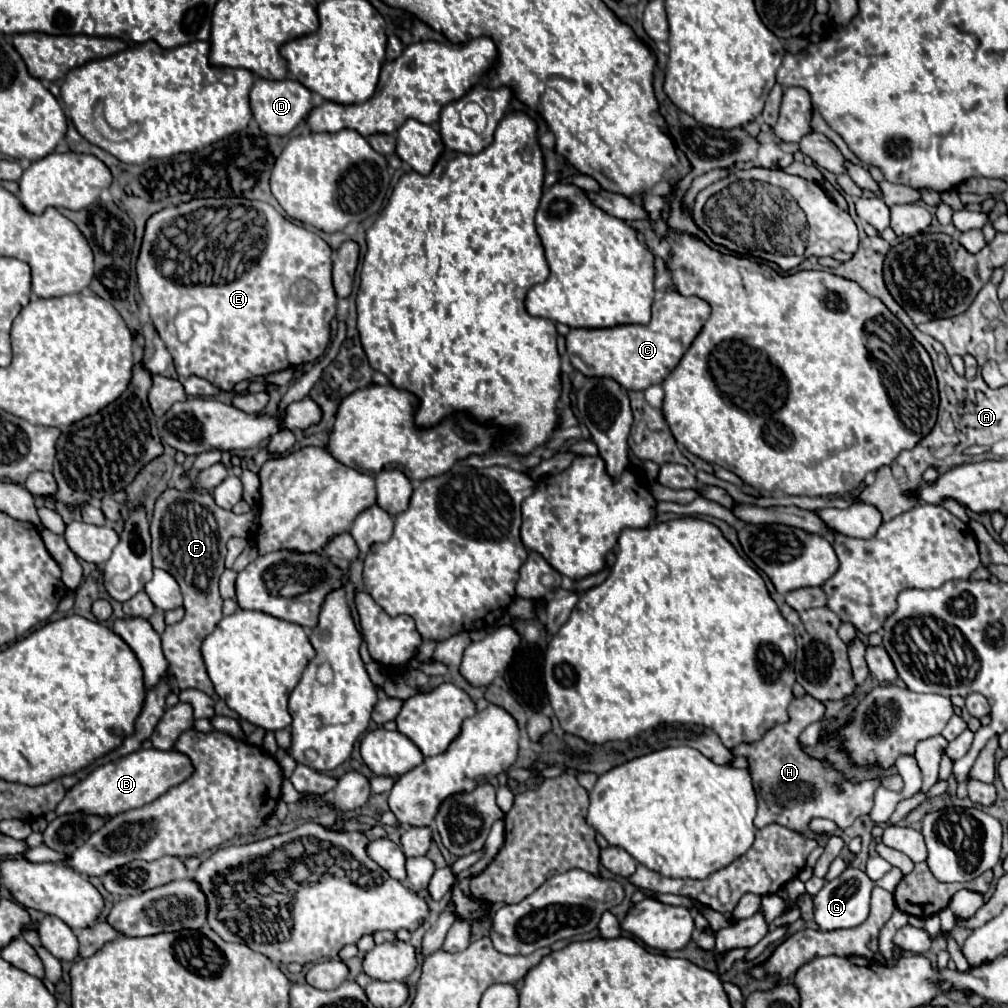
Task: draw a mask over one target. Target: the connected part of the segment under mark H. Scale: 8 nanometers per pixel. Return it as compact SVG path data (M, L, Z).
M808 694L802 698L794 698L788 708L790 722L774 726L758 742L742 744L732 750L734 756L748 758L748 772L750 772L750 778L752 778L752 784L756 790L756 798L758 798L758 814L754 820L756 828L776 822L788 830L798 832L804 838L820 840L822 836L828 836L828 834L818 834L818 832L810 830L812 818L834 820L844 830L844 828L852 826L852 822L858 816L864 816L870 812L870 808L874 804L876 788L884 786L894 792L902 790L904 784L898 774L864 780L864 782L852 782L852 780L844 778L844 774L838 772L832 764L824 764L824 762L808 756L802 750L800 732L808 724L822 720L824 712L826 712L826 706Z

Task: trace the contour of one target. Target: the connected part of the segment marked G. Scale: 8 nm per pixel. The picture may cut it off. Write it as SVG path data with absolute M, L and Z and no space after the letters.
M848 868L840 878L826 882L824 888L814 896L814 920L820 926L820 930L830 932L838 928L856 928L868 918L870 910L870 892L874 888L874 882L856 868Z

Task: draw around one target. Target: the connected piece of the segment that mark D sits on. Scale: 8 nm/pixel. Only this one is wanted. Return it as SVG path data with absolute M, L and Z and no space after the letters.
M256 78L254 86L250 90L250 106L254 120L258 122L260 130L264 134L274 134L274 136L286 136L290 134L300 120L304 120L310 112L310 90L302 86L296 80L264 80Z

